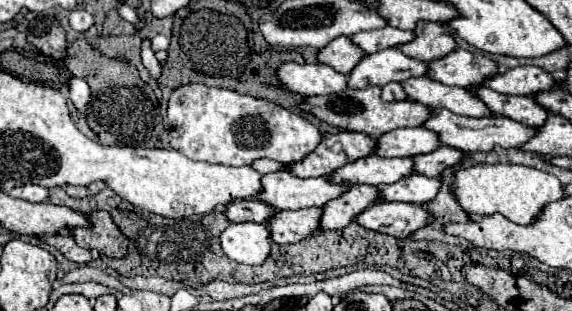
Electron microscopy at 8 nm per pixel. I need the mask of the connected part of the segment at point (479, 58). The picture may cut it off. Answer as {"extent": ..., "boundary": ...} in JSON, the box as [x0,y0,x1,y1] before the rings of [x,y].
{"extent":[429,49,499,87],"boundary":[[[457,49],[447,57],[429,63],[431,79],[457,87],[479,87],[497,73],[499,67],[493,59],[489,59],[483,53],[473,55],[471,51],[465,49]]]}

